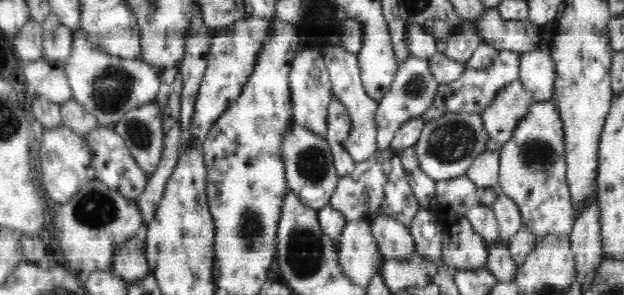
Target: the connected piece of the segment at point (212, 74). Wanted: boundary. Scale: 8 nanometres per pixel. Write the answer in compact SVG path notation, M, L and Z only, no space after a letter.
M245 17L236 21L227 30L216 32L212 36L210 50L207 56L207 67L198 91L198 98L191 118L191 133L196 143L208 136L211 126L219 116L238 98L250 75L256 66L257 53L268 38L268 32L273 28L273 19Z

